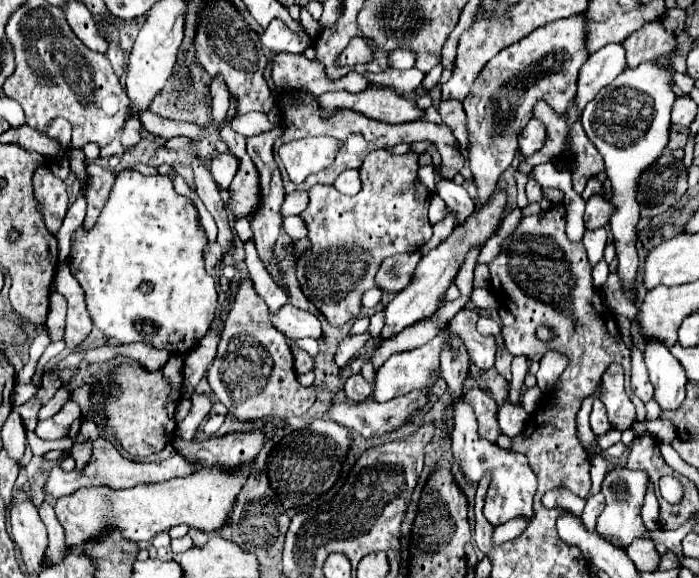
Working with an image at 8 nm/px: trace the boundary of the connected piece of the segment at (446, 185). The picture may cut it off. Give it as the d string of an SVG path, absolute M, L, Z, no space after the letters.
M435 166L435 182L437 182L437 194L445 200L447 208L455 210L459 216L459 222L465 222L465 218L475 210L473 200L465 192L463 186L457 186L453 180L443 178L441 166Z

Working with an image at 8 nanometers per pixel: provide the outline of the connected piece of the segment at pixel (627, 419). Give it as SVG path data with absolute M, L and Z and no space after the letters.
M611 364L603 374L603 390L601 402L607 408L609 422L617 430L627 430L635 422L635 406L625 394L623 388L623 368L619 364Z

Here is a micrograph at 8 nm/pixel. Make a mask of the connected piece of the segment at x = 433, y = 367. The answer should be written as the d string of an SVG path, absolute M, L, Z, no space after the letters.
M441 330L431 342L419 346L419 348L413 348L413 350L407 350L407 352L399 352L399 354L393 354L375 374L375 388L373 388L373 398L377 402L387 402L395 396L405 396L407 392L413 392L413 390L423 390L423 388L433 388L437 380L441 380L439 376L439 356L441 356L441 350L447 350L451 348L451 340L453 340L453 334L451 332L445 332Z

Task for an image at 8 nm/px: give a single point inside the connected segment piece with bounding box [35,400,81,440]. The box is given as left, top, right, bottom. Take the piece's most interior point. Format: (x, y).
(52, 428)

